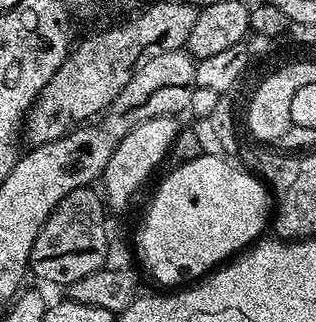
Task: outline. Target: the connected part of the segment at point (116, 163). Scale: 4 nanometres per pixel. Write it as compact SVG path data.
M156 116L135 126L135 130L131 130L131 134L127 134L127 138L123 138L119 146L115 146L115 154L111 154L103 173L103 200L112 211L113 208L117 212L123 211L132 202L133 195L148 182L149 175L164 162L165 156L167 160L174 142L177 141L177 122L177 116Z

